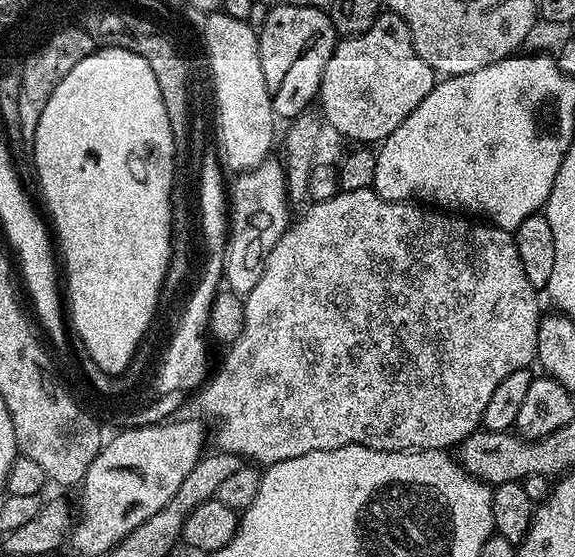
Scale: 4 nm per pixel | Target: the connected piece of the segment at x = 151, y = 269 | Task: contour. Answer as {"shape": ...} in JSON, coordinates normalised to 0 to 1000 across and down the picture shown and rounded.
{"shape":[[[203,84],[163,88],[158,101],[137,108],[137,115],[130,115],[130,122],[123,122],[123,129],[117,129],[117,136],[103,144],[103,158],[89,165],[89,180],[82,180],[82,194],[75,194],[75,208],[68,208],[68,230],[61,230],[61,251],[54,257],[54,269],[57,269],[57,291],[64,296],[64,320],[71,325],[71,348],[78,354],[78,370],[85,375],[87,388],[92,390],[90,411],[96,415],[96,434],[103,443],[104,461],[106,456],[113,461],[110,506],[111,512],[113,506],[120,512],[117,564],[123,573],[125,598],[132,612],[134,607],[141,612],[139,619],[179,668],[210,673],[228,654],[230,641],[235,639],[245,614],[261,598],[259,583],[266,578],[266,564],[275,562],[273,540],[278,517],[299,460],[297,370],[304,259],[290,215],[290,194],[283,194],[283,172],[277,172],[277,151],[256,108],[249,101],[237,99],[235,93]]]}

